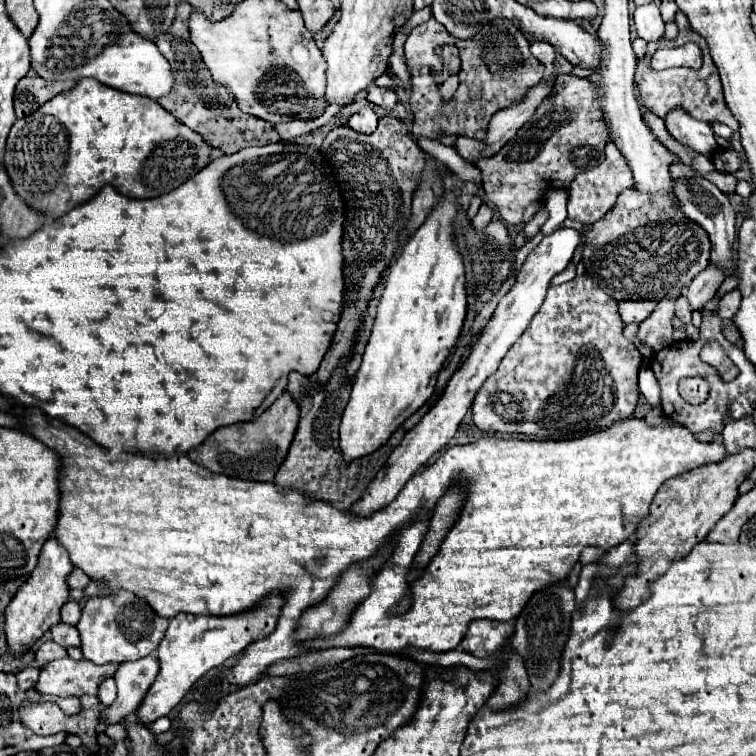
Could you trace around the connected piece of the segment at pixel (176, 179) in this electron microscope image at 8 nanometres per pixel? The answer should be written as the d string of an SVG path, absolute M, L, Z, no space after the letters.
M82 78L72 90L14 122L4 166L26 204L58 218L108 184L130 198L162 196L208 166L212 150L198 132L178 122L156 100Z

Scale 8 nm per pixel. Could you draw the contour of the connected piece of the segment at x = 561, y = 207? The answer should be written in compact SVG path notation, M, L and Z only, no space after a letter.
M550 190L544 198L544 206L548 208L550 216L540 232L546 236L556 228L560 228L562 222L566 220L566 190Z

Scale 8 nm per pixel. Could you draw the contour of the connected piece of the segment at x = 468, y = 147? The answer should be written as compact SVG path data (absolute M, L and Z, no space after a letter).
M458 138L456 150L462 158L478 158L486 150L486 142L482 140L470 140L470 138Z

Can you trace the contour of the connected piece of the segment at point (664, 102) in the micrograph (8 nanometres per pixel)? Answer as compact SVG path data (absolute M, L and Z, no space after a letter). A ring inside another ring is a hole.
M682 12L676 14L676 24L678 24L678 36L675 40L668 40L665 37L656 40L656 42L649 42L647 45L647 52L642 60L638 60L638 68L636 68L636 86L638 86L638 94L640 94L640 100L644 104L646 110L652 110L654 114L658 114L662 120L668 116L668 112L680 108L684 112L688 112L690 116L694 116L696 120L702 120L702 122L722 122L726 126L730 126L732 130L738 130L738 122L736 118L732 116L732 112L726 108L726 102L724 102L724 96L722 96L722 86L720 86L720 78L718 78L718 70L710 58L710 52L708 52L708 44L706 40L688 26L688 20ZM684 42L696 42L700 44L702 48L702 68L700 70L694 70L694 68L674 68L674 70L662 70L662 72L656 72L650 68L650 60L654 56L654 52L658 48L674 48L678 47L678 44L684 44Z

